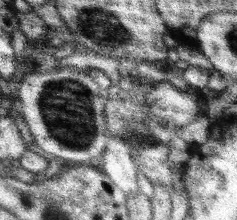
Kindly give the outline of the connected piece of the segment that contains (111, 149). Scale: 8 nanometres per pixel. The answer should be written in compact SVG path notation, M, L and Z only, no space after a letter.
M109 132L107 135L108 143L102 152L102 171L124 192L125 196L139 191L137 169L129 144Z

